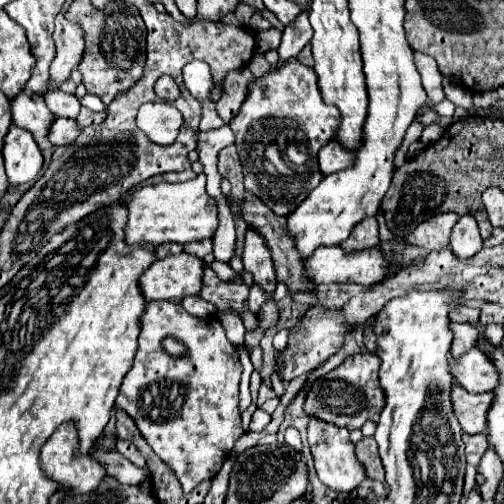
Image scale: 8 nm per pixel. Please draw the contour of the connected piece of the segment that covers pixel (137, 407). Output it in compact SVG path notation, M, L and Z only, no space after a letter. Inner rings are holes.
M154 300L148 302L140 318L140 336L138 352L134 366L124 376L116 406L124 410L138 426L144 440L156 452L156 456L174 470L176 478L182 484L184 494L192 492L202 480L210 480L222 468L222 462L230 456L236 440L244 434L240 424L238 408L238 384L242 376L242 364L238 360L238 350L226 340L224 330L200 330L200 316L188 314L178 302ZM174 338L186 346L184 356L170 356L162 350L162 340Z

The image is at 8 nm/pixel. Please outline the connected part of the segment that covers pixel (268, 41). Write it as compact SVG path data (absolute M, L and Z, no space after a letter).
M270 28L266 32L260 32L256 36L256 52L264 54L268 50L276 50L280 46L280 38L282 38L282 34L276 28Z

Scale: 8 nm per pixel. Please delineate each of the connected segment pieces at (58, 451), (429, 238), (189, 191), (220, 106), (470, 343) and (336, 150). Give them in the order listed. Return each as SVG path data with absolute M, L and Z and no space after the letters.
M62 424L54 434L52 438L44 444L42 448L42 454L40 454L40 460L42 460L42 468L48 472L50 478L54 478L56 482L60 482L62 488L68 488L68 496L76 496L76 494L84 494L84 492L90 492L90 490L96 490L100 480L106 476L104 468L88 454L76 454L76 448L78 448L78 438L76 438L76 428L74 424Z
M448 212L448 214L436 214L424 224L418 224L414 232L406 236L406 244L424 248L428 252L432 250L442 250L450 242L450 232L458 220L458 214Z
M204 174L182 184L162 182L162 184L142 186L124 200L124 206L128 210L128 222L124 226L126 244L138 244L138 242L188 244L188 242L212 238L218 226L216 200L206 194Z
M248 68L234 70L226 76L222 102L216 104L216 112L226 124L236 116L236 112L240 110L240 104L244 104L244 96L248 94L248 84L250 84L252 78L254 76Z
M452 322L452 334L454 334L454 338L452 338L452 352L450 354L454 358L458 358L476 346L480 328L472 326L472 324L454 324Z
M328 142L320 152L318 152L318 162L320 162L320 170L326 174L332 172L340 172L348 166L352 166L356 160L356 152L348 152L346 148L340 148L338 142Z

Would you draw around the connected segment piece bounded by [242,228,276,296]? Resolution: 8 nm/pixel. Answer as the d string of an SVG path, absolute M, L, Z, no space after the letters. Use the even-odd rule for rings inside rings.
M250 228L246 234L242 262L244 262L244 270L248 270L254 276L254 282L270 296L276 288L276 272L272 266L272 256L264 238Z

